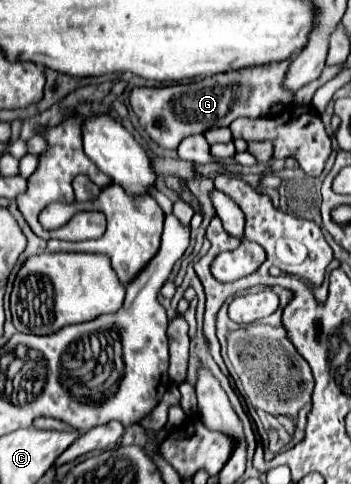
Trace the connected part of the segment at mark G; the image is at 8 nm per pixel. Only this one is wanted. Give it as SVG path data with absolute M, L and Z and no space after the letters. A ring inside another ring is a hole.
M287 62L277 66L257 66L257 70L237 70L233 74L217 74L191 84L175 84L161 88L133 88L129 94L131 108L143 130L163 148L177 148L179 142L193 134L203 134L207 128L229 126L235 118L267 116L275 102L291 104L293 94L281 86Z

